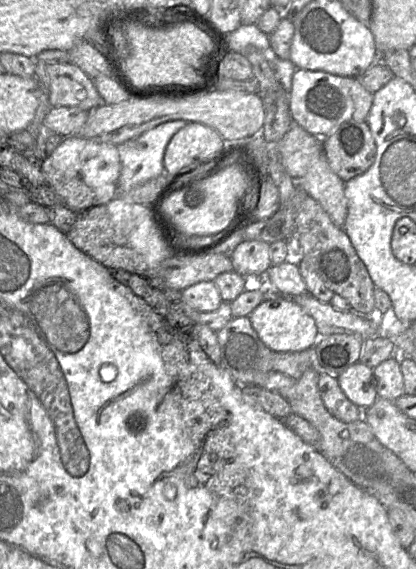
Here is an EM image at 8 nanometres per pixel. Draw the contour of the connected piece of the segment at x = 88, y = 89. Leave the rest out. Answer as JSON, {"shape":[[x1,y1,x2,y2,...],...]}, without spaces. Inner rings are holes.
{"shape":[[36,59,35,77,41,91,50,83,51,107,78,107,93,110,104,104,94,80,72,63,48,63]]}

